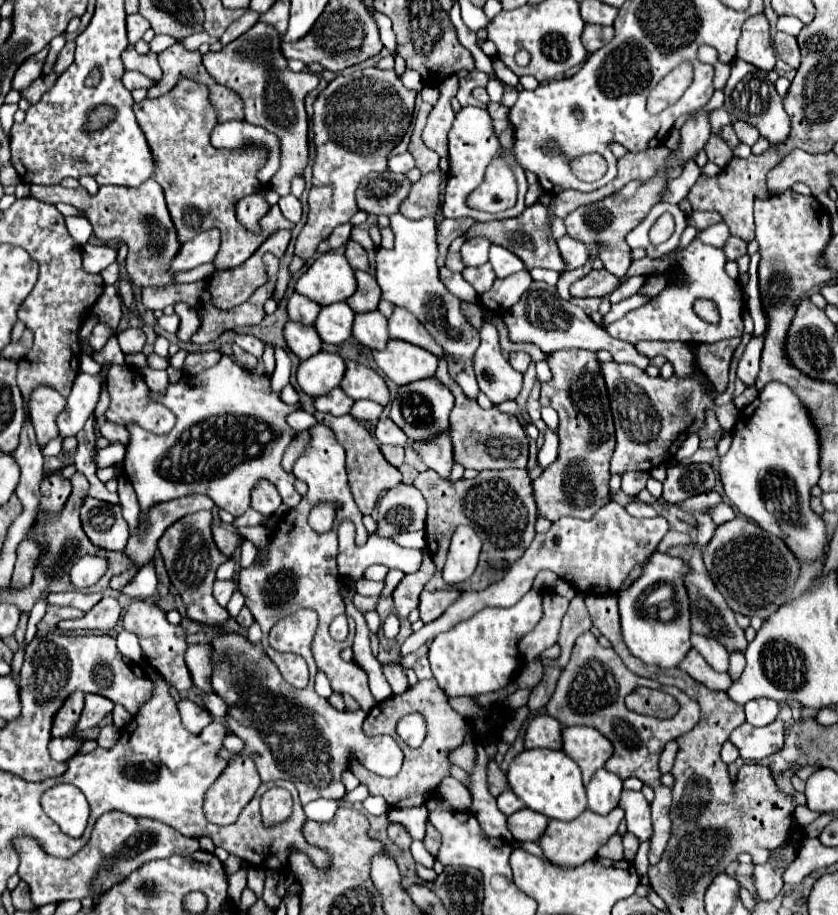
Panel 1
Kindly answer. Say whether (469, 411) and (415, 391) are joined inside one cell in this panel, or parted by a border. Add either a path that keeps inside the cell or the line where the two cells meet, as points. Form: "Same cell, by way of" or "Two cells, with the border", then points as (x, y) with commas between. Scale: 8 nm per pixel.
Two cells, with the border (435, 377), (450, 389), (455, 398), (454, 407), (449, 415), (449, 433)

